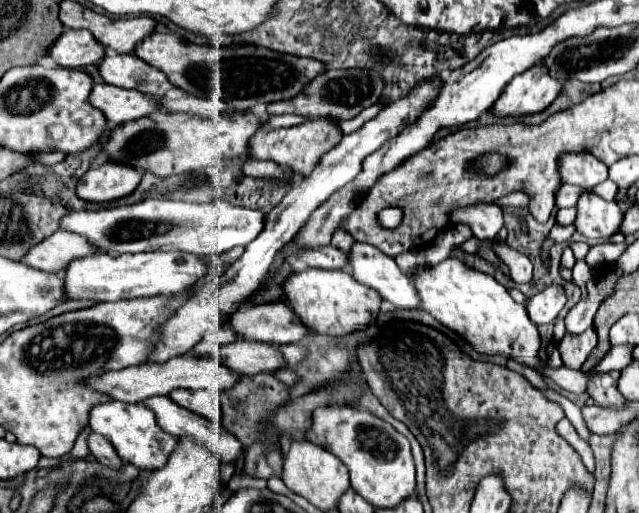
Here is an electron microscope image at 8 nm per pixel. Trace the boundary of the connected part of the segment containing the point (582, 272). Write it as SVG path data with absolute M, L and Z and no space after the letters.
M579 260L575 263L572 269L572 279L582 290L582 297L586 296L586 283L592 279L590 267L585 260Z

